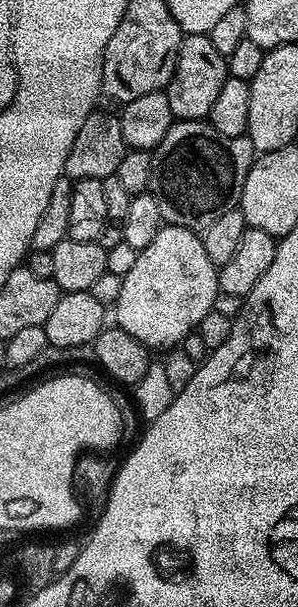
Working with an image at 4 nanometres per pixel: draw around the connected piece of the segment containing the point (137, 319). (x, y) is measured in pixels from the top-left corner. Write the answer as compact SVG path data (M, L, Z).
M163 225L152 245L138 252L136 265L122 277L120 297L112 308L112 314L118 318L115 319L117 326L122 327L124 333L132 333L132 337L136 337L136 341L140 341L146 348L174 349L181 344L178 343L181 339L189 335L191 338L197 332L200 321L204 321L204 317L208 317L208 313L214 310L218 293L218 267L209 259L202 244L202 235L186 227Z

